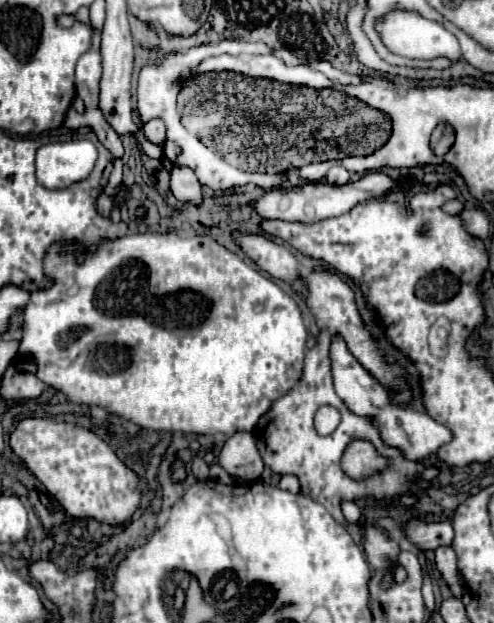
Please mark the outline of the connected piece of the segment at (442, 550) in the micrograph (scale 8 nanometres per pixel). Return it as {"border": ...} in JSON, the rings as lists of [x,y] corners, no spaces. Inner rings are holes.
{"border":[[[437,547],[435,549],[435,563],[437,563],[437,569],[441,571],[445,583],[449,585],[451,593],[455,597],[459,597],[465,605],[471,602],[471,596],[468,593],[464,593],[462,586],[459,583],[459,569],[457,569],[457,557],[455,557],[455,551],[453,547]]]}

